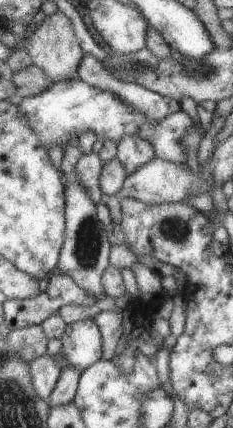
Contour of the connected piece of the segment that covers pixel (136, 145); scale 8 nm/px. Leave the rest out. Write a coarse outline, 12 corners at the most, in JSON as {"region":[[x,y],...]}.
{"region":[[122,135],[115,157],[127,172],[155,157],[138,135]]}

